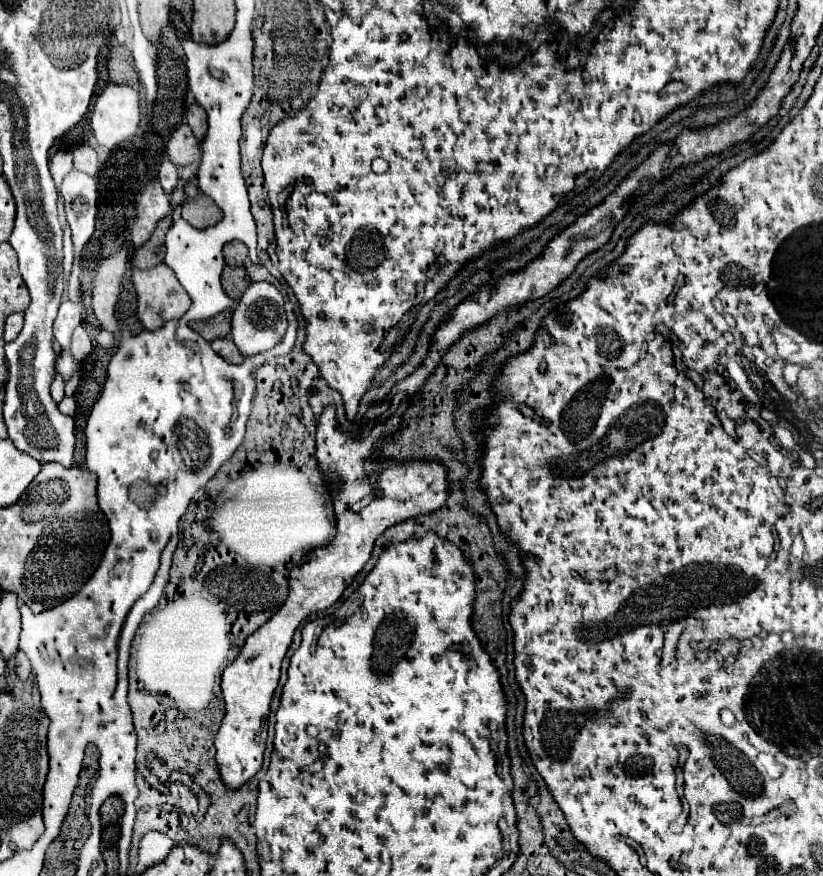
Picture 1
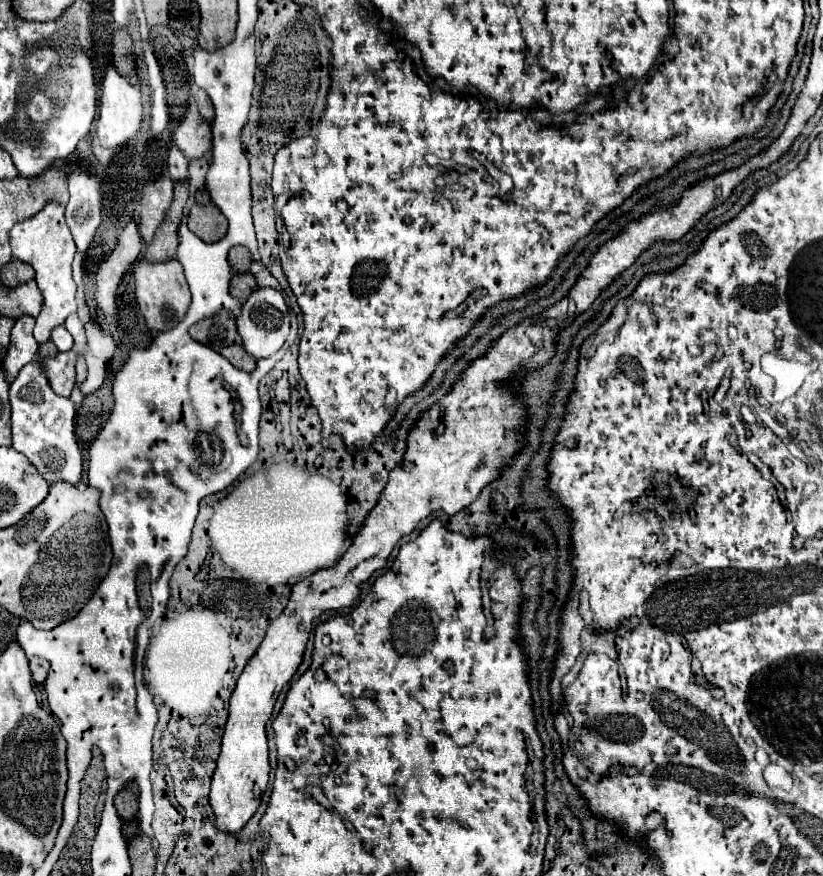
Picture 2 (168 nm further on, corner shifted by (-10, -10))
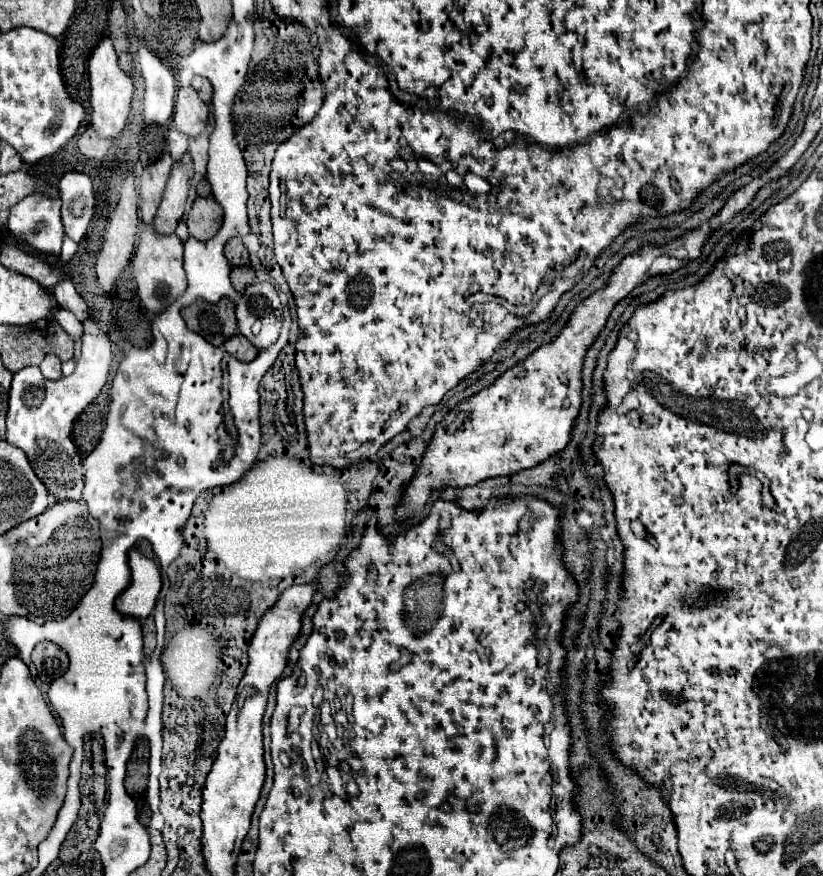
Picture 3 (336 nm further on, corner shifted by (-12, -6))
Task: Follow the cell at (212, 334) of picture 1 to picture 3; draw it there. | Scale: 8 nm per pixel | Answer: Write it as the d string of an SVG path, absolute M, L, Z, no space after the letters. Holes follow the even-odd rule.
M222 298L218 304L196 300L194 304L182 308L182 318L190 330L204 336L214 346L222 346L236 334L234 304L228 298Z

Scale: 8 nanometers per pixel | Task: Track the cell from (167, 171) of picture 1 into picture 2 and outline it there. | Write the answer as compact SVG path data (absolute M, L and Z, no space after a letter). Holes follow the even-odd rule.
M170 150L170 154L168 154L168 172L170 172L170 178L174 180L174 182L180 182L180 180L184 180L186 178L186 174L188 174L188 158L184 158L184 154L180 152L180 150Z

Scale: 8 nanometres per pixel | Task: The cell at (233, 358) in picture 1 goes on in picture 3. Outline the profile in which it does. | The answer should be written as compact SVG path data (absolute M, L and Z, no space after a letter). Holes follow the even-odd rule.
M236 334L230 340L226 340L224 348L228 350L228 354L232 354L234 358L238 358L242 362L250 362L250 360L254 360L254 356L258 356L258 348L252 346L242 334Z

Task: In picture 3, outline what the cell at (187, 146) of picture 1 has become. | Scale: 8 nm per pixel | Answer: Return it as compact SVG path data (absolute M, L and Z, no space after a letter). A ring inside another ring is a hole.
M180 86L176 90L172 122L176 130L182 130L188 136L198 136L204 132L200 128L206 128L208 106L198 98L192 86Z

